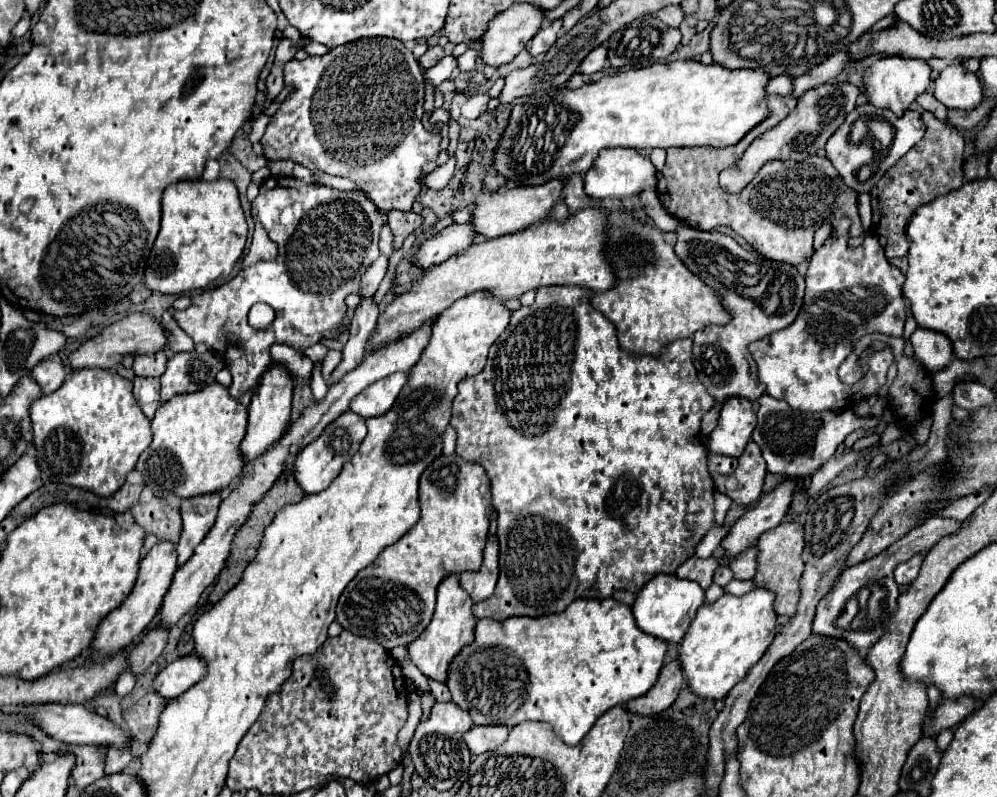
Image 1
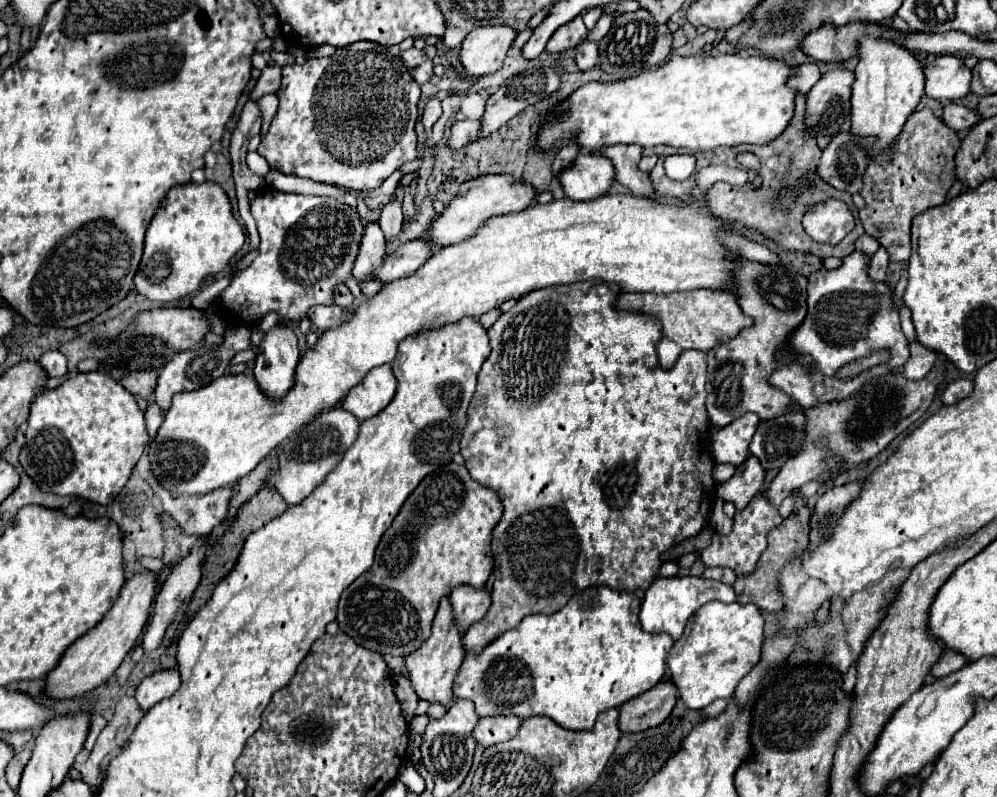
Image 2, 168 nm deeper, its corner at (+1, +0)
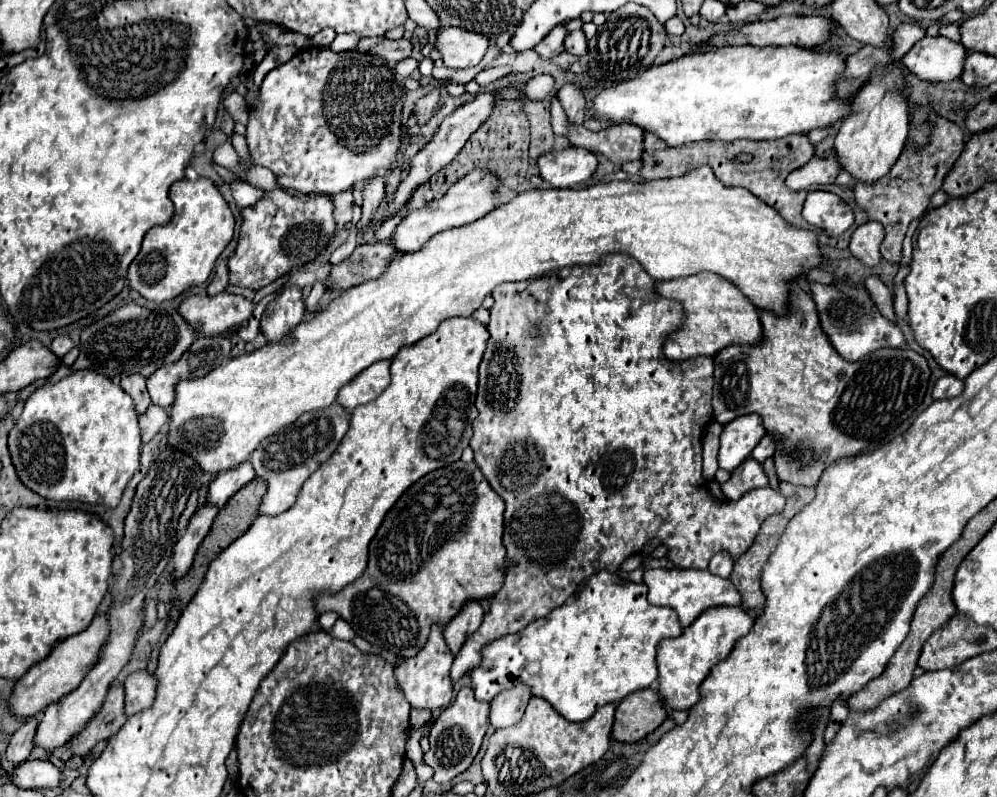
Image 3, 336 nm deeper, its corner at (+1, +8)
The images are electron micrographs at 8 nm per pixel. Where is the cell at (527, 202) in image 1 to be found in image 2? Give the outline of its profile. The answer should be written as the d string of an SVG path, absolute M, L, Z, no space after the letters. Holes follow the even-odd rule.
M483 175L483 177L475 177L471 181L465 181L459 185L459 193L457 197L443 209L443 213L439 213L427 233L425 239L433 245L453 245L459 243L463 239L469 239L483 221L487 221L489 217L495 215L505 215L505 213L513 213L513 211L523 211L525 207L529 207L535 199L535 189L525 183L525 181L515 181L511 175Z

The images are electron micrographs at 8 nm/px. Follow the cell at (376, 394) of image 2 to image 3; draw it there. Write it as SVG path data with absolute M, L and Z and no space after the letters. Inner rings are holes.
M375 361L369 365L365 371L361 371L359 377L355 377L351 383L347 383L339 395L337 403L345 407L347 411L353 411L359 405L367 405L373 399L377 399L391 383L391 371L389 371L391 361Z

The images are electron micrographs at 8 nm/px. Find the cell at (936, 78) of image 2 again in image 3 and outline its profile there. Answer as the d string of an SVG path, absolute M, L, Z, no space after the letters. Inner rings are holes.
M923 37L911 47L901 63L929 83L951 83L961 77L967 51L961 43L945 37Z

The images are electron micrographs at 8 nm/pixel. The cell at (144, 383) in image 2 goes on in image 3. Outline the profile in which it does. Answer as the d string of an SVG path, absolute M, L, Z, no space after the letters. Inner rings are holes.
M127 375L127 377L123 377L121 379L121 387L123 387L123 391L127 391L133 397L137 413L143 413L151 405L143 375Z

